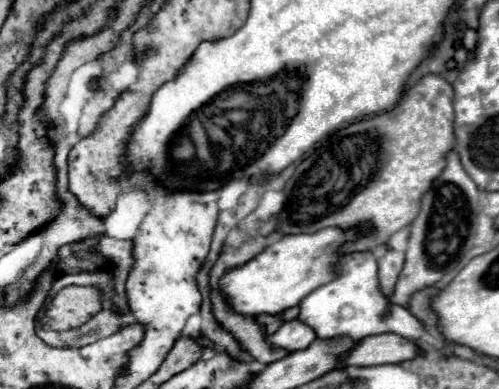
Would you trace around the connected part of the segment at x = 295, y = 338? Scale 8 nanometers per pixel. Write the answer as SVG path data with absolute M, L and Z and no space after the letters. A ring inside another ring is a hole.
M300 320L284 322L282 328L280 328L276 334L268 336L268 342L270 342L272 346L286 348L286 350L290 350L290 352L294 352L294 350L304 350L304 348L308 348L314 340L316 340L316 332L314 332L308 324L304 324L304 322L300 322Z

